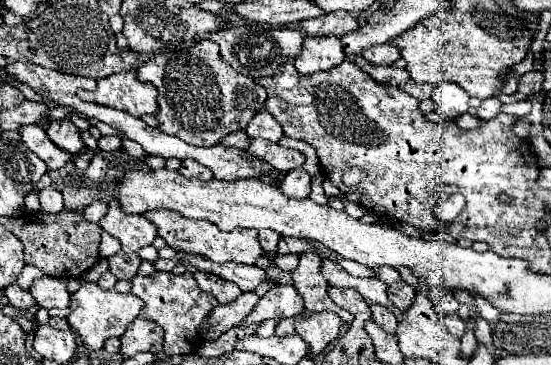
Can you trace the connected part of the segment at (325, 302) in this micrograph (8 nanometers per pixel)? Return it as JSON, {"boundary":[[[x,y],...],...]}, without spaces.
{"boundary":[[[299,254],[299,266],[293,270],[293,286],[297,286],[299,294],[305,300],[305,310],[315,312],[335,312],[345,324],[353,322],[353,314],[339,308],[327,294],[327,282],[319,272],[321,258],[317,254]]]}

